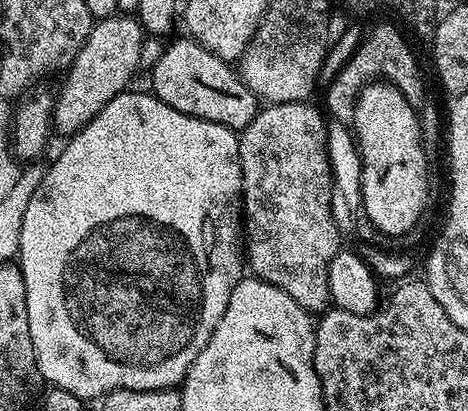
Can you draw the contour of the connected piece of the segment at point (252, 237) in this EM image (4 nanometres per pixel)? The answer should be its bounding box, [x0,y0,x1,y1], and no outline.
[238,102,342,314]

